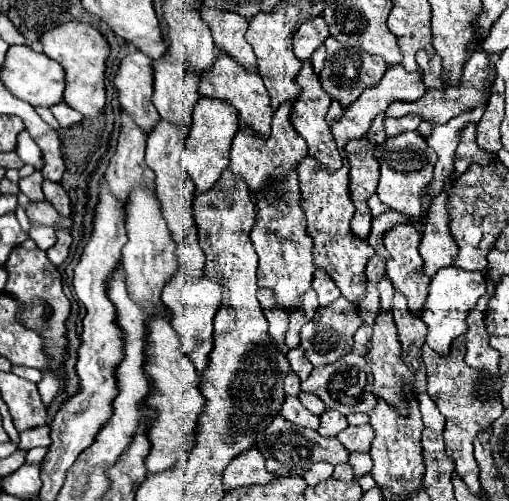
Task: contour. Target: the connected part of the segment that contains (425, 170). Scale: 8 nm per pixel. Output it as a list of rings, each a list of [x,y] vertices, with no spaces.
[[[406,131],[396,137],[386,139],[384,145],[376,147],[376,159],[380,161],[380,183],[378,183],[378,197],[382,203],[386,203],[390,209],[402,213],[408,217],[414,225],[424,225],[424,219],[428,219],[428,211],[424,211],[422,201],[428,189],[428,183],[432,183],[432,163],[436,163],[436,153],[426,145],[426,139],[418,131]]]

